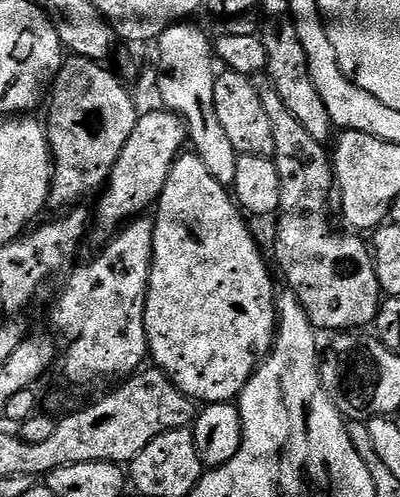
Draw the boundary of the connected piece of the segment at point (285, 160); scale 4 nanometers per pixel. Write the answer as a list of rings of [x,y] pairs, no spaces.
[[[271,84],[260,87],[263,112],[271,120],[271,132],[275,136],[277,149],[275,161],[281,181],[281,211],[277,222],[277,262],[289,281],[288,289],[296,294],[301,307],[307,312],[311,324],[318,331],[353,332],[358,328],[369,328],[376,323],[377,313],[383,301],[377,266],[373,263],[373,251],[364,237],[353,232],[329,234],[329,197],[335,194],[335,179],[331,154],[322,143],[316,142],[307,128],[287,112],[287,104],[279,100],[279,92]]]

